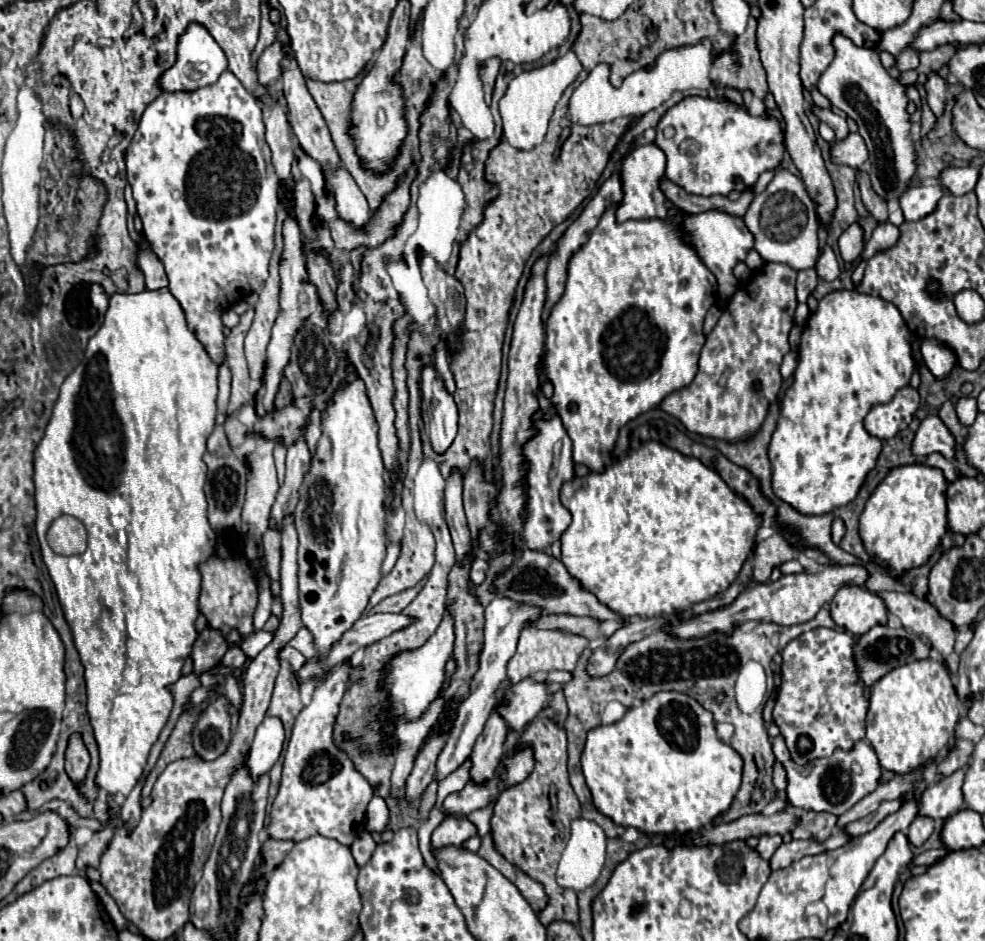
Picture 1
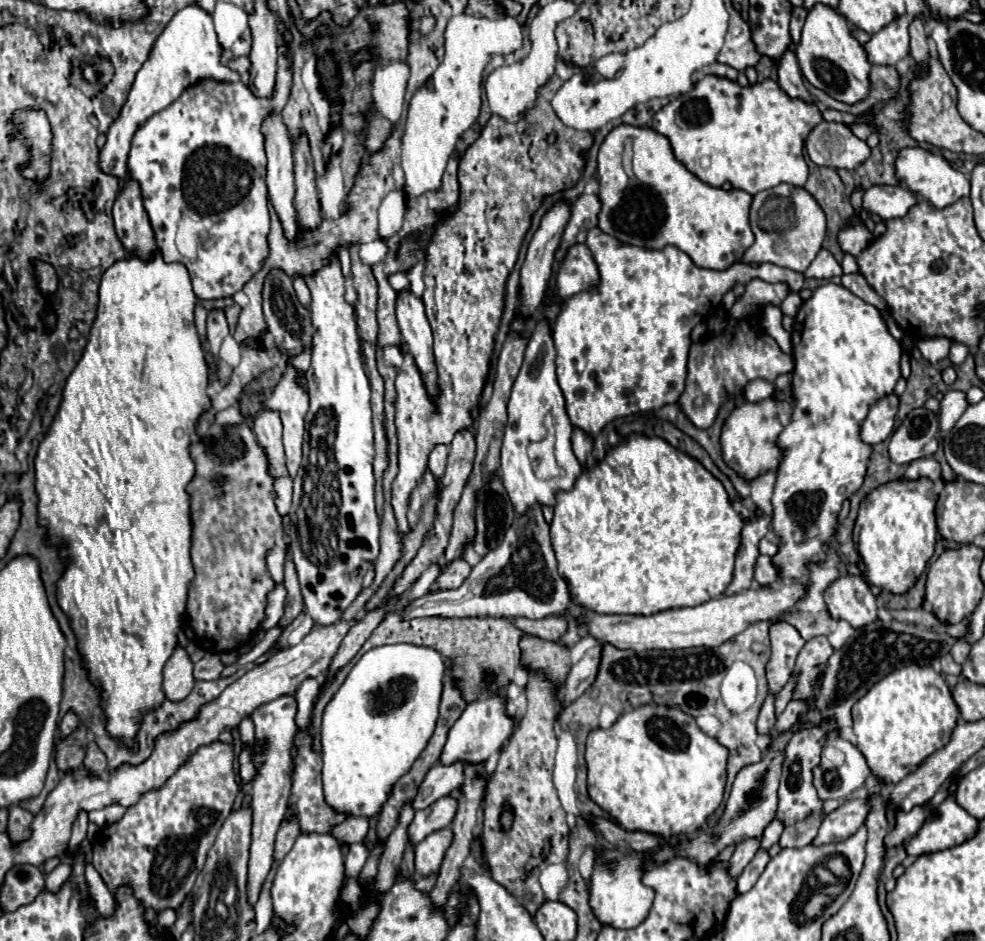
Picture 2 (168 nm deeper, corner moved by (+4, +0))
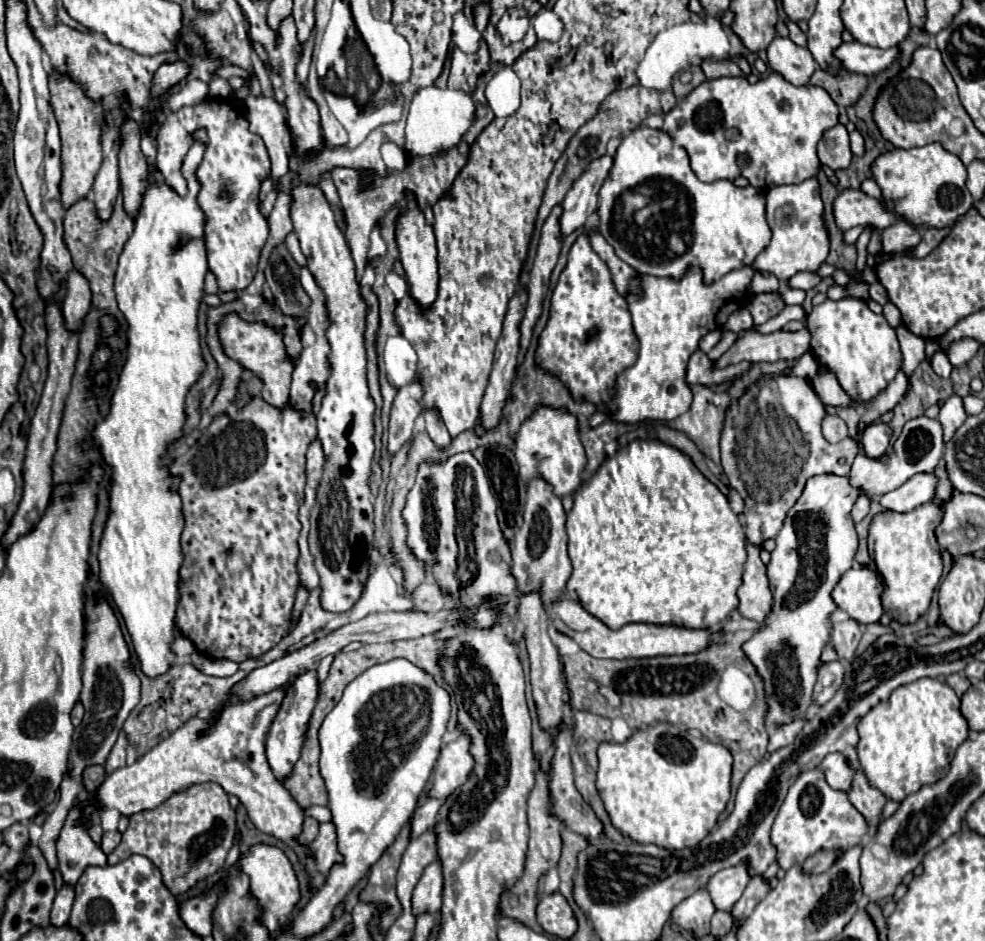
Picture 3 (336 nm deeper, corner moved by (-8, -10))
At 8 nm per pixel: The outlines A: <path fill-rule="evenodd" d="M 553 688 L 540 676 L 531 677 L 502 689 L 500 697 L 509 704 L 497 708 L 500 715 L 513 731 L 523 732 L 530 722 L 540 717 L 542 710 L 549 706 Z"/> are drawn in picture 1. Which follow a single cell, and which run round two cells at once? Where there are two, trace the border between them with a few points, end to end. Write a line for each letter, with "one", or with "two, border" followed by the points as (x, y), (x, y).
A: one

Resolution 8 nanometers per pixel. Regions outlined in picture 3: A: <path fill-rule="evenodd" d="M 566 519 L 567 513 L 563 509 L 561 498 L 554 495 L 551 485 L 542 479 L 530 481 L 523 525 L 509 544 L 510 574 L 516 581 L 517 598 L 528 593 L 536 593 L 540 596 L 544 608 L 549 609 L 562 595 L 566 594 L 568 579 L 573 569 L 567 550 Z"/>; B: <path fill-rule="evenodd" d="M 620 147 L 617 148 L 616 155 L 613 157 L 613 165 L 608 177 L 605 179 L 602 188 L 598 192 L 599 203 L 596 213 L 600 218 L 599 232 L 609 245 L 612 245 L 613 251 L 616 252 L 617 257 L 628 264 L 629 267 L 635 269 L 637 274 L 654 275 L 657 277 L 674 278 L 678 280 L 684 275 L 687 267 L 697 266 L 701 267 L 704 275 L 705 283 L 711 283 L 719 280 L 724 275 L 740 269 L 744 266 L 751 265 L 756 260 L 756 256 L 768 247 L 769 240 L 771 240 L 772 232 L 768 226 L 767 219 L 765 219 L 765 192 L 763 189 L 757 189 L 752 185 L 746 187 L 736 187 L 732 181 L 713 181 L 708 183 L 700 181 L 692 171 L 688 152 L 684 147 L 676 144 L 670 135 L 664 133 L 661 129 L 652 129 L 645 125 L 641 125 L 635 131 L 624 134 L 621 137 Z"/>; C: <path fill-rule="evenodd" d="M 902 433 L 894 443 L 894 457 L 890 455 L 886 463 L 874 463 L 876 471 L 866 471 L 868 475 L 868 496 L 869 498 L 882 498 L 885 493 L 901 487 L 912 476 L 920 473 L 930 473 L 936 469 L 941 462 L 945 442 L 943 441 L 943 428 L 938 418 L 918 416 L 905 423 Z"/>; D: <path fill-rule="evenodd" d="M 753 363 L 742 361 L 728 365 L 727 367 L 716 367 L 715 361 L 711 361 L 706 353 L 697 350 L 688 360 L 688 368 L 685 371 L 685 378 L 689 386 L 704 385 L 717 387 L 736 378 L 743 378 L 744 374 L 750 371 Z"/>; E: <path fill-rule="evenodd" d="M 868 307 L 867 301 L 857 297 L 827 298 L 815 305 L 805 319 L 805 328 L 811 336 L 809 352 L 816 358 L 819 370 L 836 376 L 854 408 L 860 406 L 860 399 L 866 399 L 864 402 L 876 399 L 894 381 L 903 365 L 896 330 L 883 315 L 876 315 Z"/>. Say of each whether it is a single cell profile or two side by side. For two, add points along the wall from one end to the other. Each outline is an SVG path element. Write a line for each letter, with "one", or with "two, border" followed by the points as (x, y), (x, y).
A: one
B: one
C: one
D: one
E: one

